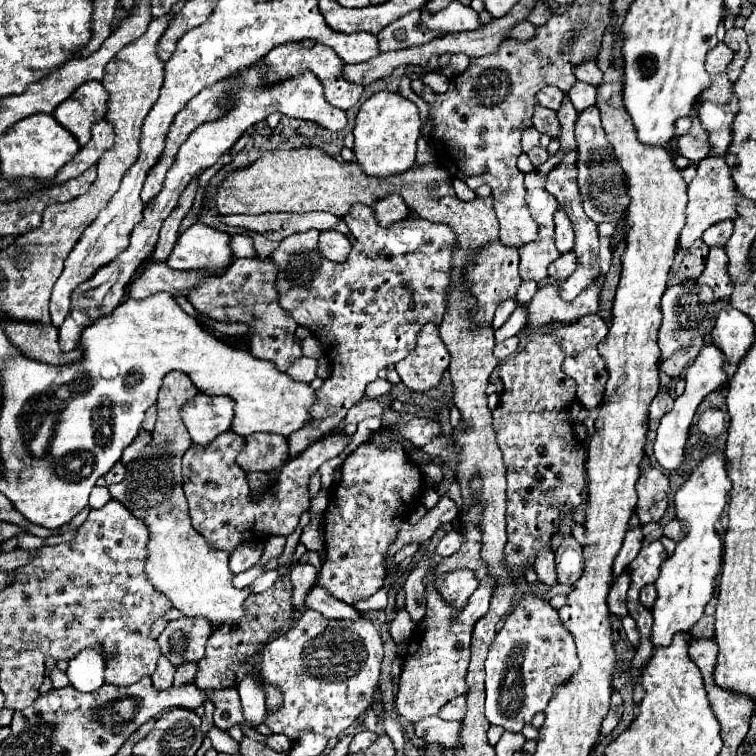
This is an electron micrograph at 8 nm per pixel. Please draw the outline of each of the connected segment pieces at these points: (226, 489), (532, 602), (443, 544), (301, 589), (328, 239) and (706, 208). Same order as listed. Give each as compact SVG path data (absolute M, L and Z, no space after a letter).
M226 430L224 434L218 434L218 438L208 446L192 444L184 454L182 464L184 494L190 504L192 526L206 538L208 544L212 544L214 550L224 550L228 554L234 552L240 544L252 540L252 536L260 538L268 536L268 532L270 536L290 536L296 530L300 516L310 506L308 482L312 474L322 462L338 456L346 446L348 440L344 432L316 440L312 446L308 446L308 450L296 458L290 458L282 466L274 486L270 486L260 498L254 498L246 480L246 472L236 464L236 456L244 448L244 438L232 434L232 430Z
M526 596L508 616L504 628L496 634L496 640L490 646L486 658L486 718L490 724L502 726L510 732L520 732L524 724L530 724L536 712L544 712L548 700L554 694L554 688L568 680L580 668L576 646L572 634L562 626L558 612L542 602L538 596Z
M448 532L448 534L444 534L440 540L438 540L438 544L436 544L436 554L438 556L450 556L450 554L454 554L456 550L460 550L462 546L462 534L460 532Z
M292 566L290 568L290 580L292 580L292 606L296 612L306 608L306 596L310 594L312 586L316 584L316 568L314 566Z
M324 230L324 232L320 232L318 248L324 258L328 258L332 262L344 262L348 258L352 244L344 234L340 234L336 230Z
M710 156L706 160L702 160L698 164L698 172L694 176L694 180L688 184L688 208L686 208L686 224L680 232L680 248L688 248L692 246L694 240L698 240L702 236L702 232L710 226L714 226L716 222L722 220L736 220L736 206L746 200L744 196L740 196L740 192L736 190L730 172L726 172L726 162L724 158L718 156Z

